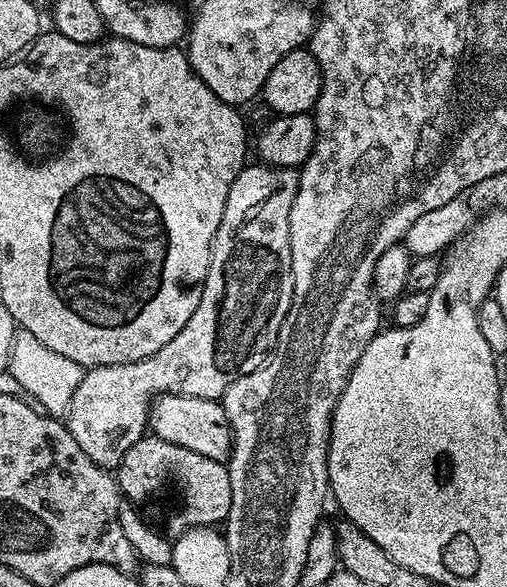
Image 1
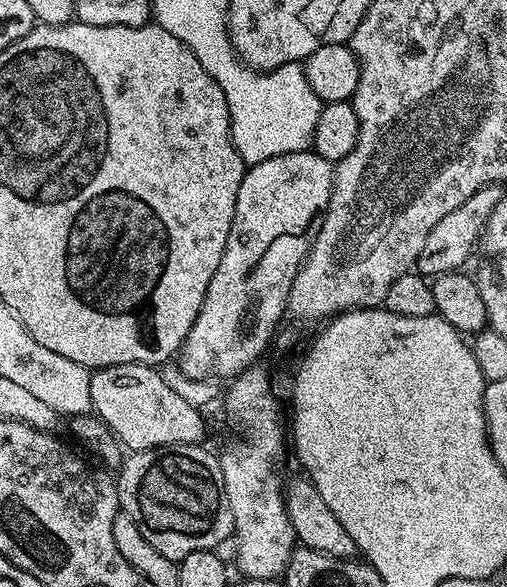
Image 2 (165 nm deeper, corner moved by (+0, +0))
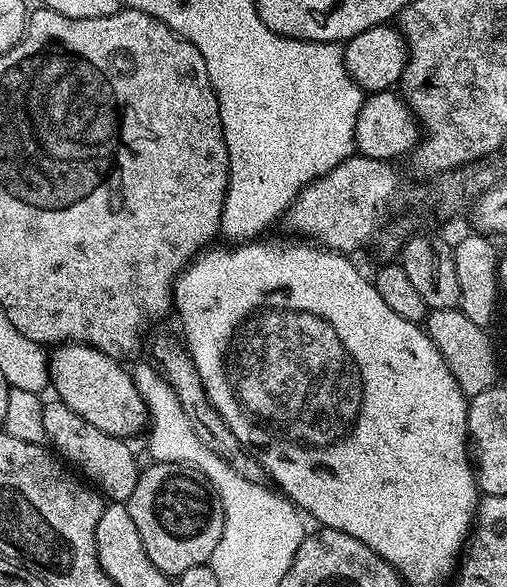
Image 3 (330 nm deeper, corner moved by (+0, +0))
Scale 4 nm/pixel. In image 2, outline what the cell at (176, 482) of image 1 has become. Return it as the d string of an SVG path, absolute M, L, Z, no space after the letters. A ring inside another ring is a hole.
M171 444L169 448L147 448L125 455L115 482L120 511L130 514L130 518L138 522L138 530L142 530L146 542L150 542L150 546L165 558L178 562L186 558L186 554L194 554L198 550L219 549L219 544L233 535L230 502L226 498L217 453L207 452L200 444Z

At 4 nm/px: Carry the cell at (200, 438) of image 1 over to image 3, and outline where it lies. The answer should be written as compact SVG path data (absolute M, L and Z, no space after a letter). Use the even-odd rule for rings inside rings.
M65 342L53 347L50 352L50 388L51 391L74 414L86 418L90 426L98 426L98 430L106 430L106 434L121 438L132 438L135 432L145 431L149 423L148 407L138 392L138 386L134 386L132 373L127 367L123 368L121 361L115 356L107 356L102 350L92 348L89 344L74 344Z

